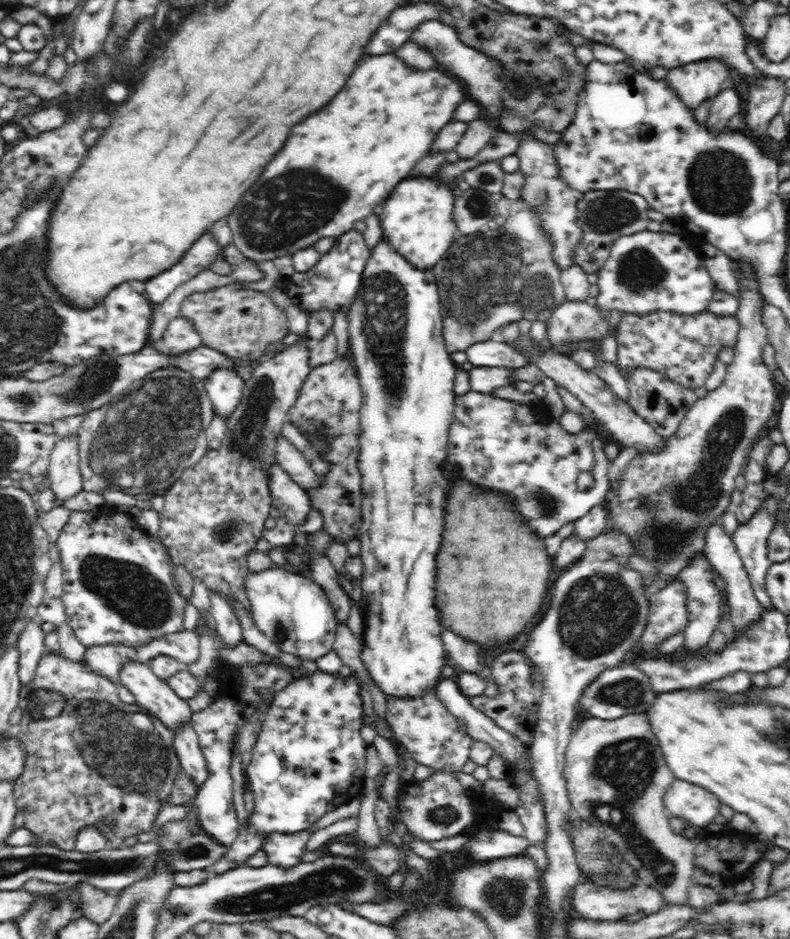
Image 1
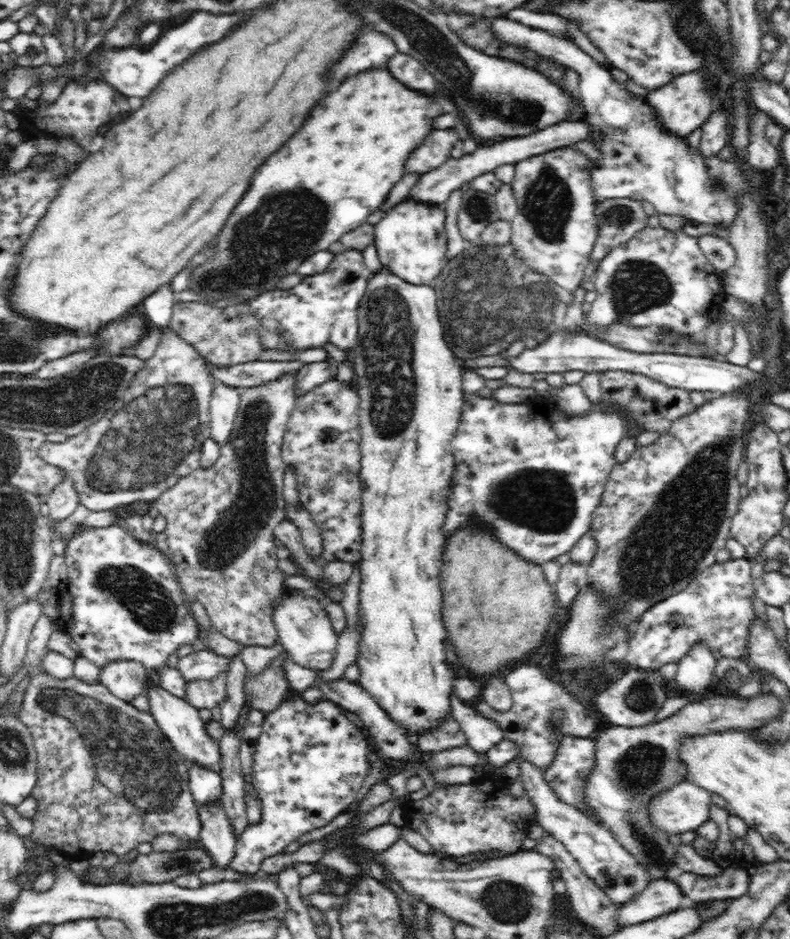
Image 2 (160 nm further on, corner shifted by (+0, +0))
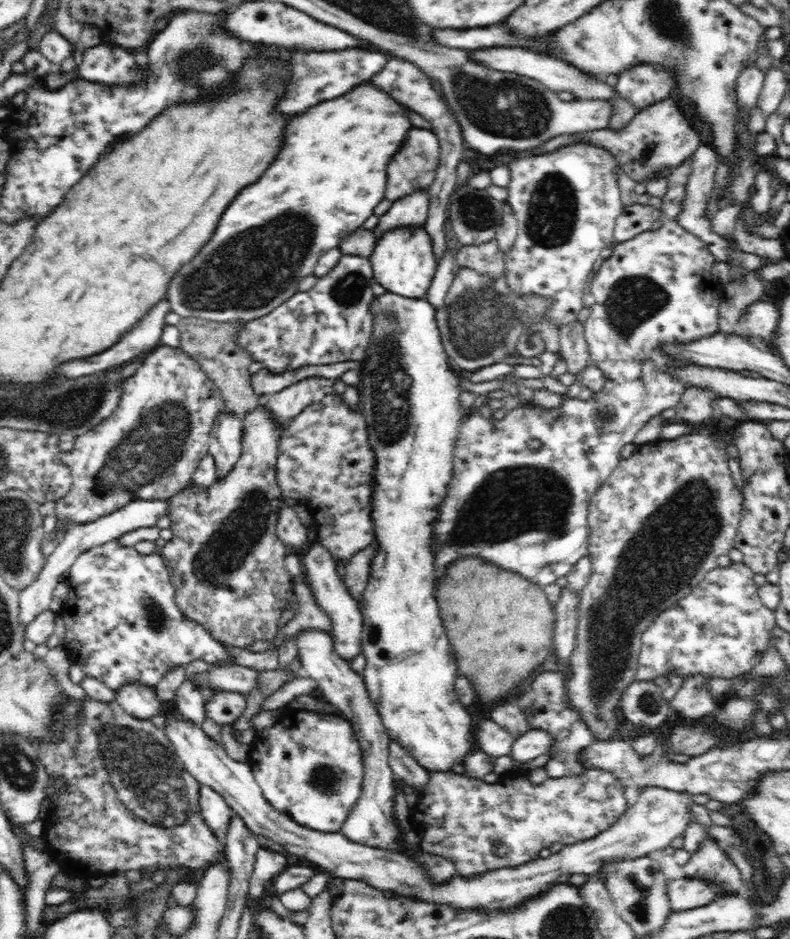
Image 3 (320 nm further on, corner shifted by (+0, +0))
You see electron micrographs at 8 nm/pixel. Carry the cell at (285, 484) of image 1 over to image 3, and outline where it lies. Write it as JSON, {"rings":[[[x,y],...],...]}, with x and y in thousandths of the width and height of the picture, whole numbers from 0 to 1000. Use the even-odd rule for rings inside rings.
{"rings":[[[404,576],[390,578],[391,585],[381,593],[385,614],[394,624],[400,641],[406,649],[418,657],[420,667],[415,673],[423,682],[423,690],[430,700],[443,705],[458,695],[458,651],[456,651],[454,640],[446,636],[438,626],[434,614],[427,609],[427,599],[419,588],[408,581]]]}

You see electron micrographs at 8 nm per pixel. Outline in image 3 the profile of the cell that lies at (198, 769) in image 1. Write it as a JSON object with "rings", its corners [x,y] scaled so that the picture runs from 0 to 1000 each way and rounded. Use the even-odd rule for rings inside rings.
{"rings":[[[253,836],[252,839],[251,856],[261,878],[270,884],[275,892],[284,897],[289,878],[296,869],[295,863],[284,850],[278,849],[278,846],[258,836]]]}

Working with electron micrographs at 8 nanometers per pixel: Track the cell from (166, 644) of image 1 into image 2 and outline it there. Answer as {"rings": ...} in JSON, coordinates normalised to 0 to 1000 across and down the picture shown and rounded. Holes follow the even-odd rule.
{"rings":[[[256,692],[228,701],[225,714],[238,725],[266,725],[291,714],[292,701],[275,699],[263,692]]]}

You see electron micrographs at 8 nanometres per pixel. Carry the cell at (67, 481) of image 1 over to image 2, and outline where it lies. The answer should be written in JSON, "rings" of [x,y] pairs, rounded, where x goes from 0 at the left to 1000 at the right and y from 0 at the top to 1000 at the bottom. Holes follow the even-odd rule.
{"rings":[[[81,502],[81,509],[78,509],[76,515],[61,526],[58,532],[58,536],[63,541],[62,548],[58,550],[59,556],[84,554],[84,552],[99,541],[99,525],[85,503]]]}

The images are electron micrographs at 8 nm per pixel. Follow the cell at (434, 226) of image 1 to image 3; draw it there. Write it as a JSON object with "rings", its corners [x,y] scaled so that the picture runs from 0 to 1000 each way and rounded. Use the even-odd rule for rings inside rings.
{"rings":[[[537,240],[506,242],[492,246],[477,258],[472,269],[467,273],[472,298],[482,302],[490,311],[519,318],[537,318],[554,281],[548,266],[549,258],[539,248]]]}

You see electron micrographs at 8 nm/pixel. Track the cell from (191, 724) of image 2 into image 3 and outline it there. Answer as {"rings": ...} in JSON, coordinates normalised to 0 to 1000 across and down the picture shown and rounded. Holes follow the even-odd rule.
{"rings":[[[213,758],[208,764],[209,774],[208,780],[220,801],[224,802],[227,809],[232,812],[234,819],[244,826],[252,836],[266,838],[268,842],[273,842],[282,849],[289,855],[289,858],[300,867],[309,878],[320,886],[322,890],[337,890],[342,892],[344,897],[359,901],[358,907],[366,912],[377,912],[377,914],[386,914],[390,918],[406,922],[415,930],[419,930],[423,934],[433,936],[448,936],[456,937],[477,946],[478,948],[495,948],[501,949],[508,954],[516,954],[516,956],[524,956],[525,958],[534,958],[539,961],[549,961],[557,964],[570,964],[575,968],[582,968],[582,970],[591,970],[597,968],[610,968],[613,970],[639,970],[648,968],[649,965],[662,962],[666,957],[680,955],[680,953],[690,951],[699,942],[701,942],[706,934],[710,931],[746,931],[752,933],[759,928],[762,918],[787,918],[787,916],[803,916],[828,907],[828,905],[838,905],[847,901],[848,897],[858,890],[863,890],[873,873],[878,873],[878,866],[871,862],[871,858],[878,856],[876,850],[878,847],[871,847],[871,845],[858,845],[838,839],[819,838],[810,842],[805,854],[800,858],[792,862],[792,865],[775,879],[772,882],[765,884],[747,892],[732,897],[729,899],[716,899],[705,908],[699,908],[691,914],[678,914],[678,916],[671,916],[661,922],[641,922],[641,924],[633,924],[633,927],[620,927],[620,929],[613,929],[613,931],[605,931],[603,935],[587,935],[578,931],[562,939],[556,941],[554,936],[549,937],[543,935],[541,927],[535,924],[533,918],[528,918],[523,914],[519,914],[514,909],[504,909],[503,907],[491,907],[482,903],[472,903],[471,901],[461,901],[452,897],[446,897],[442,892],[438,892],[435,888],[429,886],[405,887],[400,884],[389,883],[386,880],[378,879],[372,873],[357,867],[353,863],[349,863],[333,848],[333,842],[324,834],[322,823],[315,813],[304,813],[291,808],[289,803],[284,799],[281,793],[277,793],[263,785],[253,772],[248,772],[246,769],[241,769],[230,761],[223,763],[219,759]]]}

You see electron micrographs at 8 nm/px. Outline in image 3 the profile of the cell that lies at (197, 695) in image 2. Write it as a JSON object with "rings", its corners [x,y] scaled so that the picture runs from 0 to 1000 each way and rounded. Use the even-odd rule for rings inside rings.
{"rings":[[[277,735],[263,748],[262,764],[278,773],[294,772],[311,757],[311,742],[303,738]]]}

